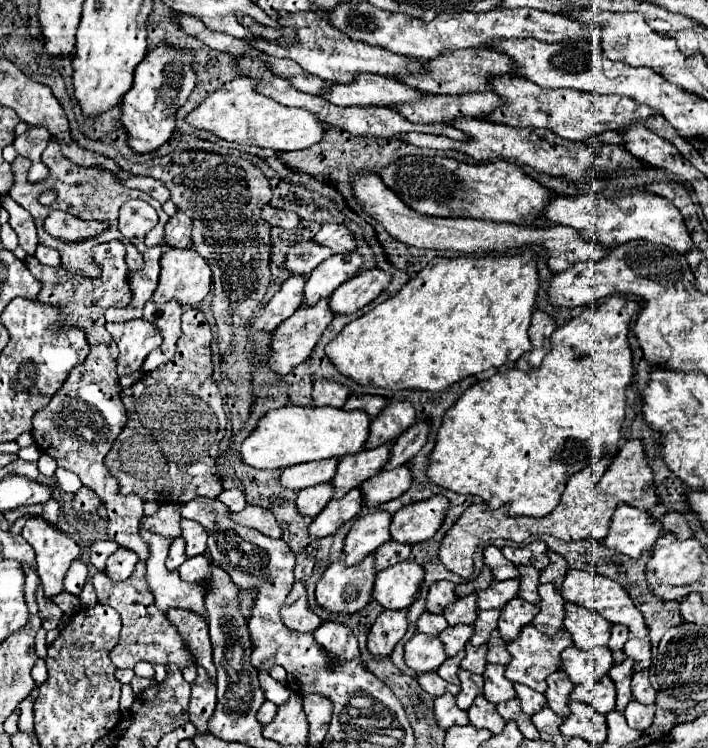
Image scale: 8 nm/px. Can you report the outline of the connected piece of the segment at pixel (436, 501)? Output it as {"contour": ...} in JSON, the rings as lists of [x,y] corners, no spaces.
{"contour":[[[440,494],[404,506],[392,518],[392,526],[390,526],[392,540],[404,544],[430,540],[442,526],[448,510],[450,510],[450,500],[446,500]]]}

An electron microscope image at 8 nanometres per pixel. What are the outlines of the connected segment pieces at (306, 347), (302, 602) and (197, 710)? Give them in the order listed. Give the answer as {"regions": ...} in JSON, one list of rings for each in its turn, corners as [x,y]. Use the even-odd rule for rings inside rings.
{"regions":[[[[322,298],[322,302],[314,304],[314,306],[300,306],[286,322],[282,322],[276,330],[274,330],[274,338],[272,338],[272,354],[266,358],[266,362],[270,364],[270,368],[278,374],[288,374],[294,366],[298,366],[300,362],[306,362],[306,358],[312,354],[314,346],[318,344],[320,334],[326,330],[326,326],[334,320],[334,312],[328,306],[328,298]]],[[[296,582],[292,592],[288,594],[284,606],[282,606],[282,620],[286,626],[298,630],[298,632],[312,632],[322,624],[322,620],[312,612],[308,598],[306,598],[306,586],[304,582]]],[[[198,666],[198,676],[192,682],[192,696],[190,696],[190,722],[196,726],[198,732],[206,732],[206,724],[216,708],[216,686],[210,682],[210,674]]]]}

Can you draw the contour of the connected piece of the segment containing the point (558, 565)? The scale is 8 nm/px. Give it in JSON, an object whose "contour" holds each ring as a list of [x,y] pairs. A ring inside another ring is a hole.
{"contour":[[[548,552],[548,558],[550,558],[550,564],[548,564],[548,568],[542,572],[542,576],[540,576],[540,580],[542,582],[552,582],[554,586],[562,586],[562,582],[564,582],[564,576],[566,576],[566,572],[570,570],[568,568],[568,562],[562,558],[562,556],[558,556],[556,552]]]}

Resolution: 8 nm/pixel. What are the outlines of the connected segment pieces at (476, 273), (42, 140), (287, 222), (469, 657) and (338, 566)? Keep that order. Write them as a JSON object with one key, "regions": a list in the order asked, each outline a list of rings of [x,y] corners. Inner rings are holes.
{"regions":[[[[532,250],[514,256],[434,258],[408,284],[404,284],[396,296],[352,320],[326,346],[326,354],[342,374],[360,384],[374,382],[376,386],[390,390],[420,388],[442,392],[470,374],[516,362],[524,352],[532,350],[528,328],[538,288],[540,278]]],[[[32,126],[30,130],[26,130],[14,140],[14,148],[20,156],[30,158],[32,162],[38,162],[48,142],[50,142],[50,132],[42,126]]],[[[274,206],[262,208],[262,218],[266,222],[270,222],[272,226],[282,226],[282,228],[294,228],[300,222],[298,214],[294,214],[290,210],[284,210],[284,208],[274,208]]],[[[470,642],[466,644],[466,656],[462,660],[462,668],[464,670],[470,670],[474,674],[484,674],[484,668],[486,668],[486,650],[488,646],[482,644],[482,646],[472,646]]],[[[342,554],[320,578],[316,586],[316,600],[330,612],[352,614],[362,610],[372,600],[374,574],[374,554],[368,554],[354,566],[346,566]]]]}

